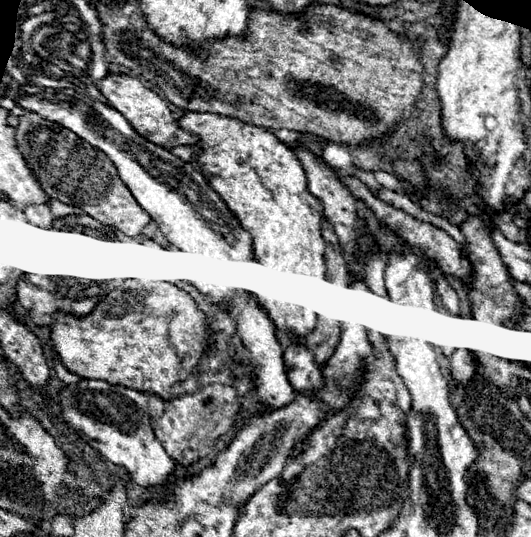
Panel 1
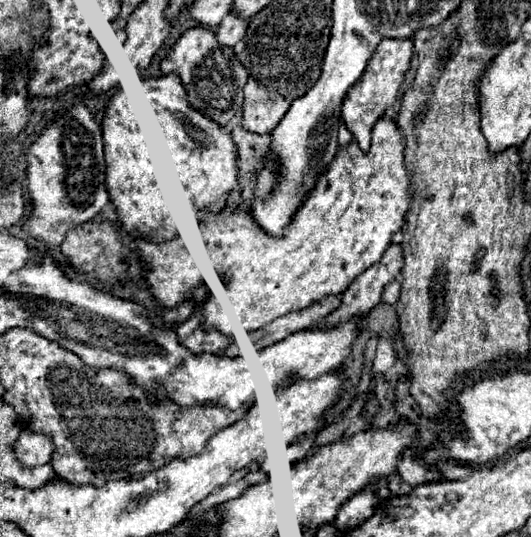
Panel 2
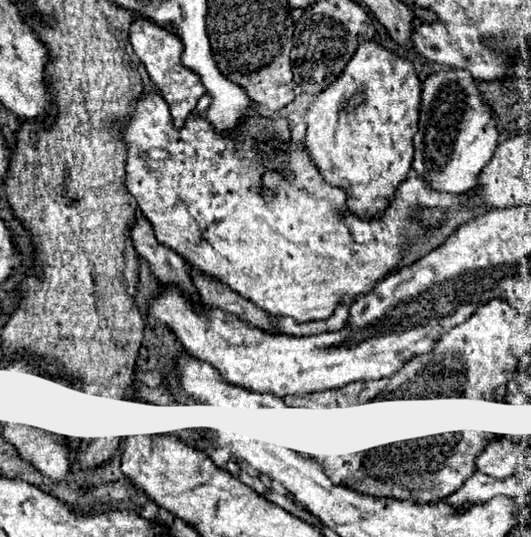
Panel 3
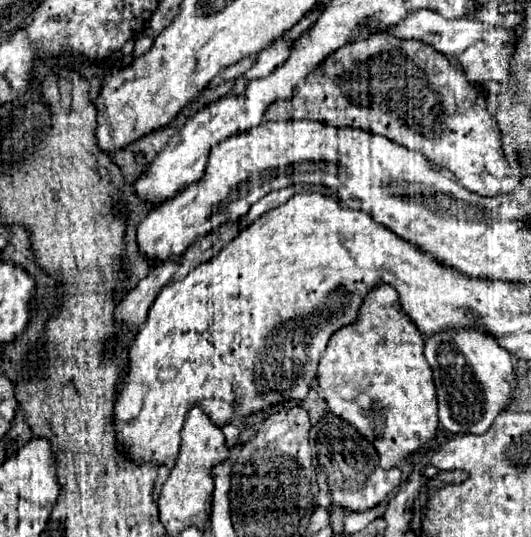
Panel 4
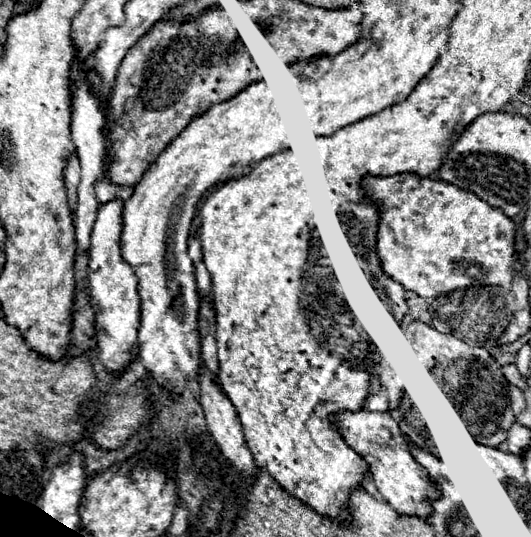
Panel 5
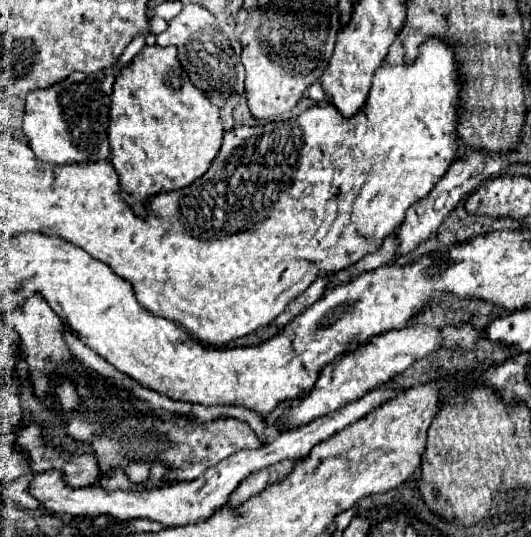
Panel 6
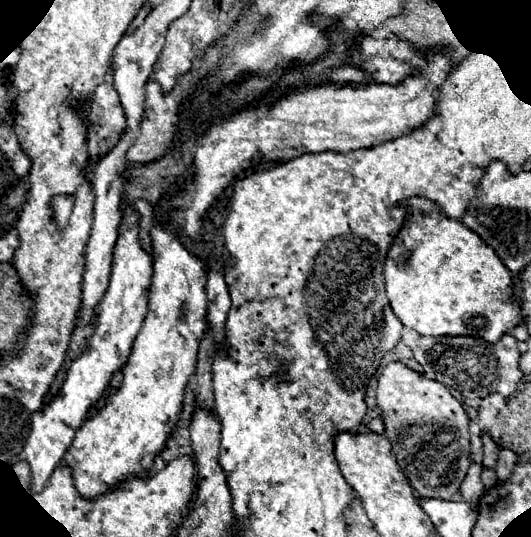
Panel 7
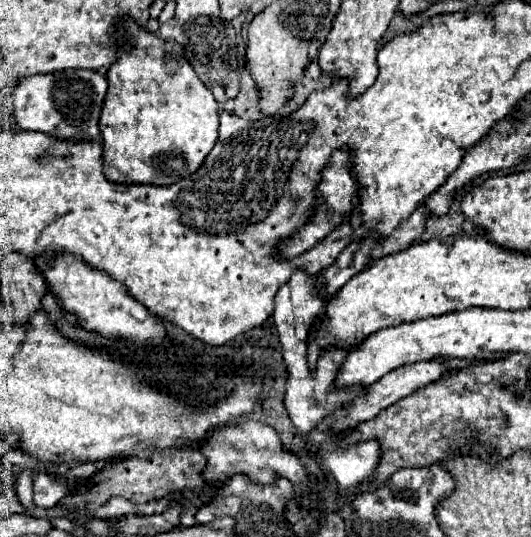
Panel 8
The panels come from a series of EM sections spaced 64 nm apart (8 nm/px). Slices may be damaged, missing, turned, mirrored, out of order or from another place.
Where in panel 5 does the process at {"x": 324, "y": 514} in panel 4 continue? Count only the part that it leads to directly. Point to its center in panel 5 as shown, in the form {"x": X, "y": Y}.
{"x": 511, "y": 374}

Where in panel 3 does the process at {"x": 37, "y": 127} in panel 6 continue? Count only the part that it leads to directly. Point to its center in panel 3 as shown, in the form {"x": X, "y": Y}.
{"x": 455, "y": 137}

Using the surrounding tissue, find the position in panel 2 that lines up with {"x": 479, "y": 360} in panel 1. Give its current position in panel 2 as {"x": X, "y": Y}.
{"x": 259, "y": 502}

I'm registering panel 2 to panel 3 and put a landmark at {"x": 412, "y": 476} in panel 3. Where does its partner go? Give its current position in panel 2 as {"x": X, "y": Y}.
{"x": 111, "y": 461}

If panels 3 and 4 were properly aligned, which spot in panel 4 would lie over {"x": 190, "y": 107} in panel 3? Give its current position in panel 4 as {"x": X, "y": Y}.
{"x": 208, "y": 420}

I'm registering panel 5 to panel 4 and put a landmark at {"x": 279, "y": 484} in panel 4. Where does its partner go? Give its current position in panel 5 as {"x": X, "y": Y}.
{"x": 458, "y": 377}

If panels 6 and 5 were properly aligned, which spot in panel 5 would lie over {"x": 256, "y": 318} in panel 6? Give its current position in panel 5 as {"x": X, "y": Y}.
{"x": 209, "y": 247}

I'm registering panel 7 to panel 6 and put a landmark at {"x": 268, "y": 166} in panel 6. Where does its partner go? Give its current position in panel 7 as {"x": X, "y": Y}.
{"x": 343, "y": 336}

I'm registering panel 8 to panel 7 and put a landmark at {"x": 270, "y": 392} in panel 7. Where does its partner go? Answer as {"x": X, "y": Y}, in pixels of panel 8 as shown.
{"x": 358, "y": 186}

